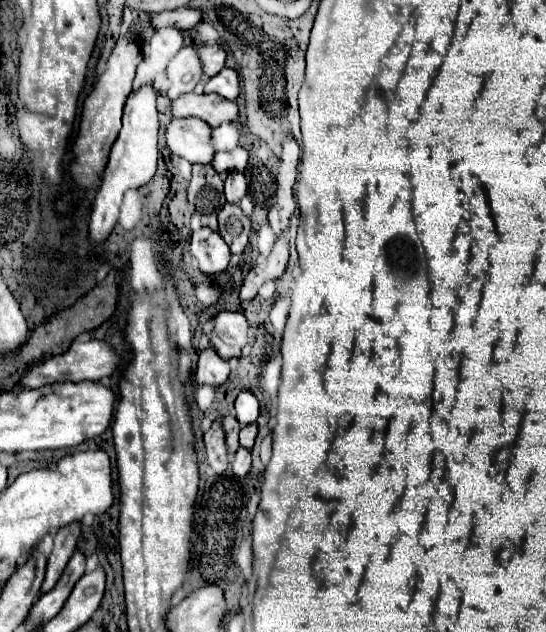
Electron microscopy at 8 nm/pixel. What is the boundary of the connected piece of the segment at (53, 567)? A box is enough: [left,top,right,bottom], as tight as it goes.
[41,524,81,594]

